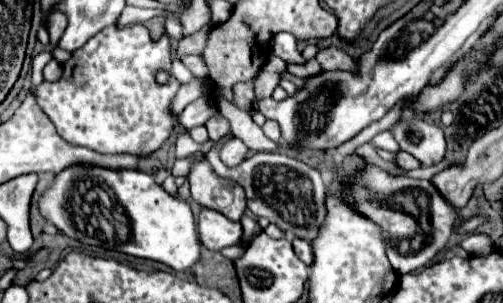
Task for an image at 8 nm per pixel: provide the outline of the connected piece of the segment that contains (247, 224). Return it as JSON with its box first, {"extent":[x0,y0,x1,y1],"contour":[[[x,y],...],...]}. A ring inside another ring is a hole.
{"extent":[239,216,261,246],"contour":[[[243,216],[243,218],[239,220],[239,224],[241,224],[241,228],[243,228],[241,242],[247,246],[247,244],[261,232],[261,228],[259,228],[259,224],[257,224],[253,218],[249,218],[249,216]]]}

